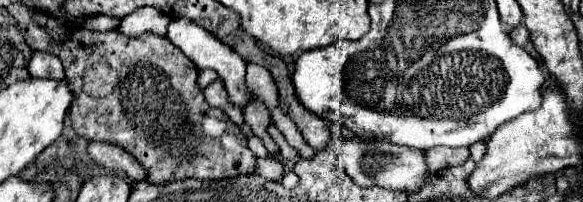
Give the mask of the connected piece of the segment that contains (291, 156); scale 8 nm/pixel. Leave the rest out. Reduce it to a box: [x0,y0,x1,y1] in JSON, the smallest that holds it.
[269,126,299,162]

